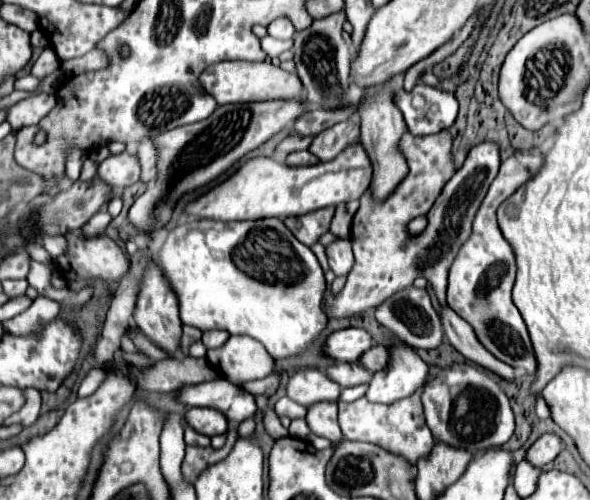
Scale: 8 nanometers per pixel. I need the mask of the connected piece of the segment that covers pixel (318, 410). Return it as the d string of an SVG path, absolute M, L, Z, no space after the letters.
M333 401L315 403L315 405L309 407L305 419L307 419L309 429L315 435L325 437L325 439L329 439L333 443L337 443L339 439L343 439L341 429L337 425L337 403L333 403Z

